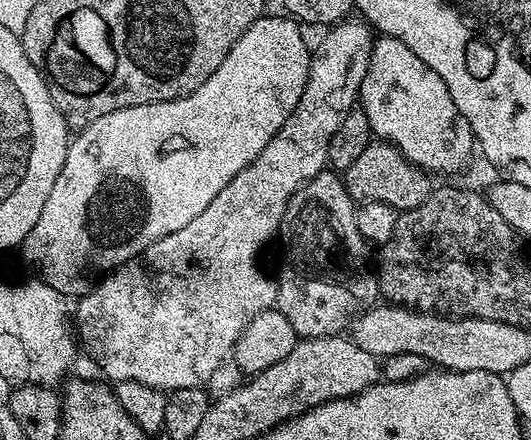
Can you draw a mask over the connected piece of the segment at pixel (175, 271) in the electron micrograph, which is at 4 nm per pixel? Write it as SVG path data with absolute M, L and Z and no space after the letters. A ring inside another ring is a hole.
M342 21L332 24L326 30L329 32L322 37L321 44L312 48L309 60L309 76L307 77L307 85L303 89L303 97L299 97L299 105L295 105L291 117L287 117L283 129L279 129L279 133L275 133L275 137L271 137L271 141L263 149L263 153L259 153L259 157L255 157L255 161L251 161L251 165L247 165L242 171L235 173L235 177L231 177L231 181L227 181L227 185L223 185L223 190L220 191L219 197L215 197L215 201L211 201L211 205L207 205L207 209L203 209L203 213L199 213L199 217L195 217L195 221L183 225L183 229L175 229L175 233L167 233L167 237L163 237L159 241L147 245L147 249L143 249L135 257L131 257L123 265L119 265L114 271L108 272L87 294L80 296L76 300L76 334L82 344L85 342L85 347L89 350L90 357L97 362L97 367L106 375L106 377L104 376L106 380L110 379L109 381L114 384L119 381L139 381L139 385L147 385L155 388L156 391L166 393L175 389L205 387L208 384L208 379L224 365L225 359L227 363L227 360L232 356L233 347L236 345L237 339L251 319L256 314L262 313L263 310L272 308L276 304L277 280L272 274L268 275L257 264L257 258L260 257L265 243L271 242L272 239L274 242L275 236L280 232L285 218L287 201L291 201L293 194L307 181L311 181L319 172L326 170L329 161L327 149L329 148L331 137L335 137L335 129L339 129L339 125L343 125L343 117L347 117L347 113L354 110L361 94L361 86L365 84L365 74L369 71L369 62L373 56L375 35L369 24L364 21L349 22Z

